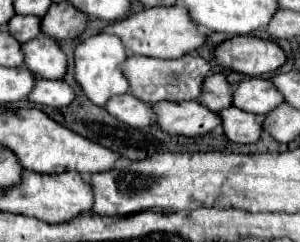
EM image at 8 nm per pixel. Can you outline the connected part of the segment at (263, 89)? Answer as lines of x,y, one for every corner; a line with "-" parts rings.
245,78
237,86
237,90
233,90
233,106
243,112
263,116
265,112
277,108
279,104
281,98
277,94
277,88
271,84
271,80

